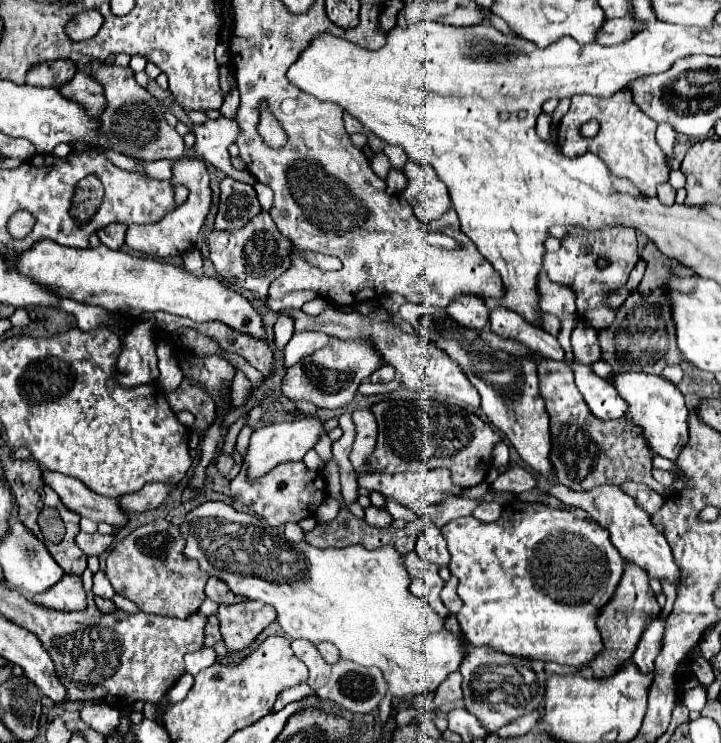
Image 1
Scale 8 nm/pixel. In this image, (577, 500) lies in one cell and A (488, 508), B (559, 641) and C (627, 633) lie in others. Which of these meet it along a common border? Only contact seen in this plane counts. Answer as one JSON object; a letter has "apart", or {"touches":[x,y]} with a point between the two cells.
{"A":"apart","B":{"touches":[609,538]},"C":{"touches":[639,567]}}

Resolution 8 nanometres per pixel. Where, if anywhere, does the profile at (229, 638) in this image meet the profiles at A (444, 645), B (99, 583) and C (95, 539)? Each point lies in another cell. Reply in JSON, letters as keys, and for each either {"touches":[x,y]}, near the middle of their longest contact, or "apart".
{"A":{"touches":[266,603]},"B":"apart","C":"apart"}

